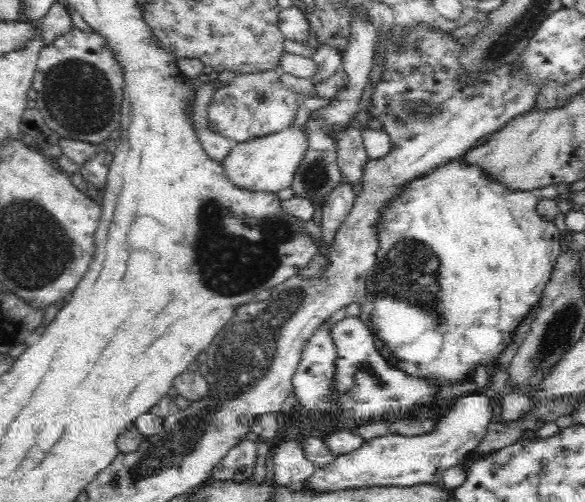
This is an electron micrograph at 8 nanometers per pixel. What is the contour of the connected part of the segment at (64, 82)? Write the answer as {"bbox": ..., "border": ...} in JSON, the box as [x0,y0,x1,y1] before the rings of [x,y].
{"bbox":[32,28,124,146],"border":[[[71,28],[55,37],[52,43],[40,52],[32,89],[37,91],[36,107],[47,127],[60,137],[84,141],[101,146],[109,135],[118,129],[121,119],[121,104],[124,92],[124,71],[117,62],[116,55],[105,45],[104,38],[93,30]]]}

